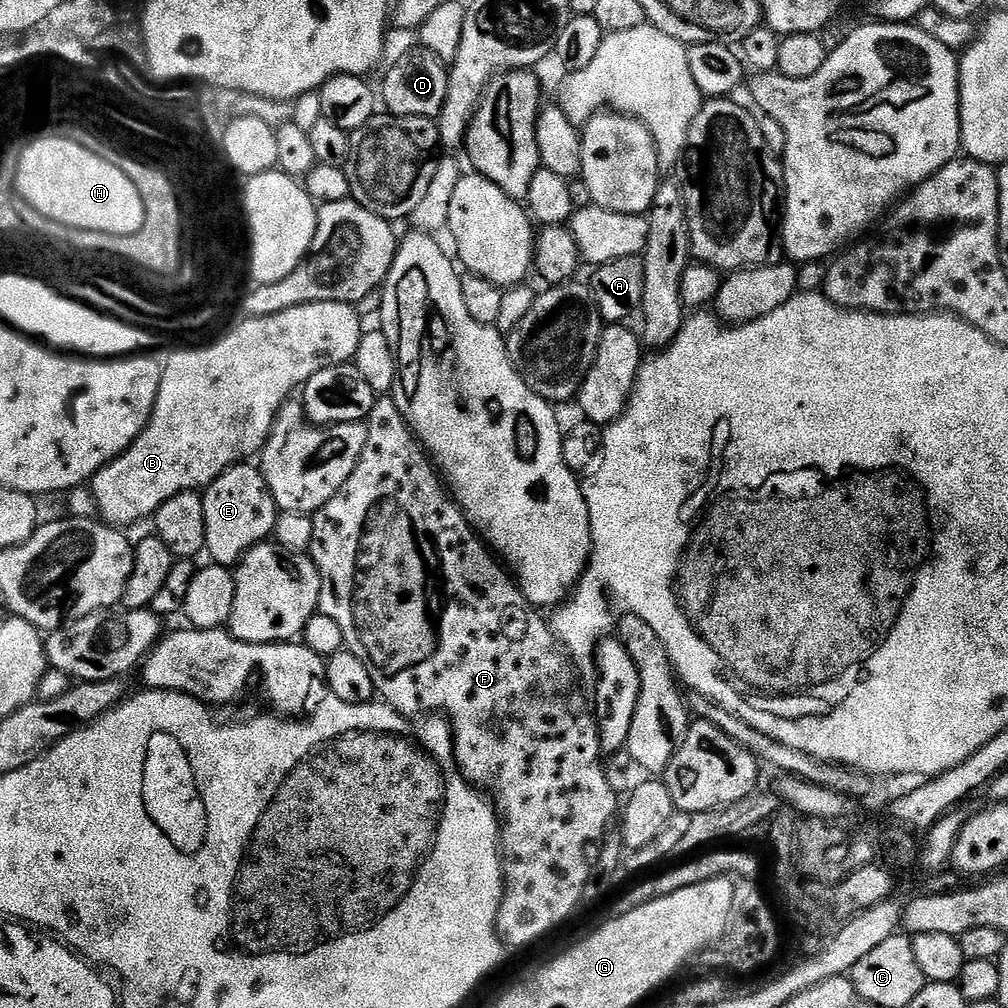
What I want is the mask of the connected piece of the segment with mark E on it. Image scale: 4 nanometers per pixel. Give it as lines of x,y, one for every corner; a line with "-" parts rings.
255,463
232,465
213,484
203,489
202,495
206,514
204,546
211,563
235,566
250,549
258,547
271,537
278,509
274,498
268,493
264,475

